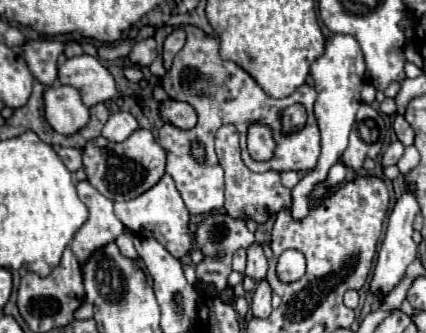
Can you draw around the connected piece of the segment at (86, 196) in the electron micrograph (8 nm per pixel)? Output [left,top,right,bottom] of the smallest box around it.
[70,182,124,264]

